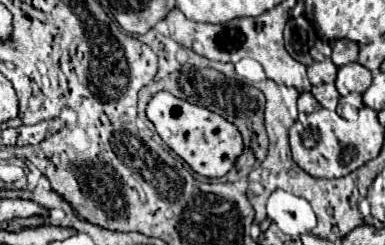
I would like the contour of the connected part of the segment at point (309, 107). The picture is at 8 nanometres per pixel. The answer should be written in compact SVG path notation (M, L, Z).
M310 92L300 94L300 98L298 98L298 112L310 114L310 112L314 112L316 106L318 106L318 102L316 102L316 98L314 98Z

